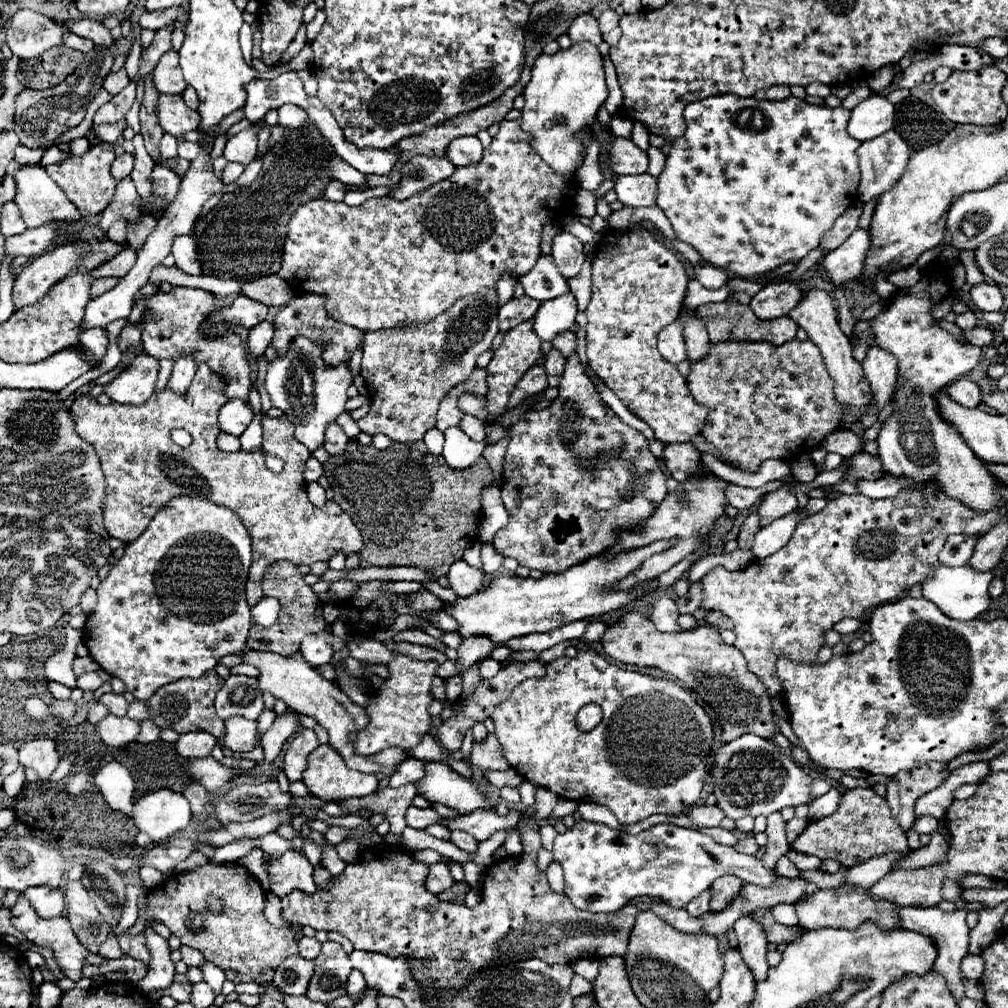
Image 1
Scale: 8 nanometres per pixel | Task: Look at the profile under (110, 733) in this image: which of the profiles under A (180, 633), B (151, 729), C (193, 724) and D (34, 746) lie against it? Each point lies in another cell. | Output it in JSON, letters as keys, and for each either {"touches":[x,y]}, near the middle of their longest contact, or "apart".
{"A":"apart","B":{"touches":[139,731]},"C":{"touches":[132,719]},"D":"apart"}

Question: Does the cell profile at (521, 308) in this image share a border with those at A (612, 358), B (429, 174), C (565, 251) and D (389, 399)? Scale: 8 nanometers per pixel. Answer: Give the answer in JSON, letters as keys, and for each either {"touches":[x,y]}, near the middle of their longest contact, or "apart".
{"A":"apart","B":"apart","C":"apart","D":{"touches":[497,318]}}

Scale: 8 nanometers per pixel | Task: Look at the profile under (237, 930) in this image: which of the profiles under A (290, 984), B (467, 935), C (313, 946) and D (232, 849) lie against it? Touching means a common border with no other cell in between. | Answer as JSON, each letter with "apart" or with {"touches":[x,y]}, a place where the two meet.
{"A":{"touches":[281,963]},"B":{"touches":[294,926]},"C":{"touches":[297,944]},"D":{"touches":[223,863]}}

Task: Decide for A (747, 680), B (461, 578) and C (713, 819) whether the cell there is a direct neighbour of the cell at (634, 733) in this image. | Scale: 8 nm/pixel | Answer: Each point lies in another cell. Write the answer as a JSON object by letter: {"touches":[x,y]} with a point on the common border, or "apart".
{"A":{"touches":[607,657]},"B":"apart","C":{"touches":[688,807]}}

